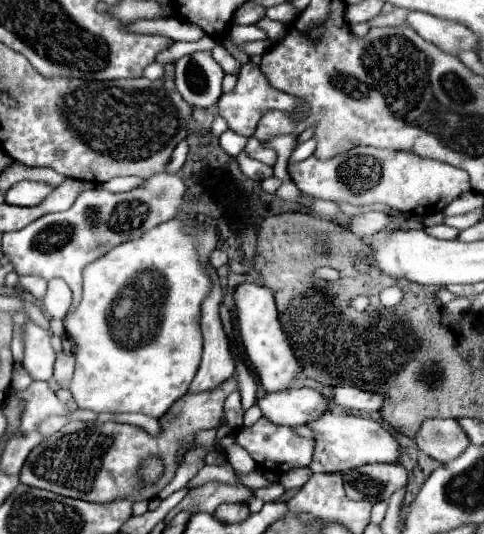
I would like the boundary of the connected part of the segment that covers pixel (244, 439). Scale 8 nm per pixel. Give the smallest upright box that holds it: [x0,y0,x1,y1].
[234,418,314,472]

